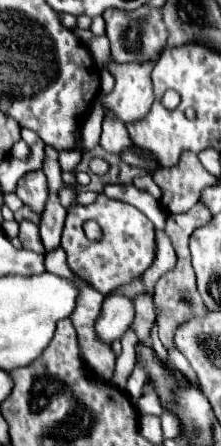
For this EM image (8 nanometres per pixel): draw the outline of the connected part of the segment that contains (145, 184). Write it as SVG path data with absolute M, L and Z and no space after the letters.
M151 175L136 177L133 184L140 190L150 193L154 198L160 200L162 196L161 189L153 182Z

